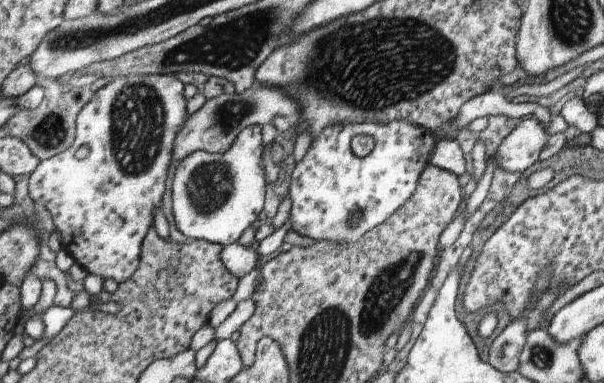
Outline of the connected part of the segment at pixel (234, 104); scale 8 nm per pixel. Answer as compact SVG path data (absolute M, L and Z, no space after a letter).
M255 81L241 93L235 91L230 94L222 93L203 102L204 104L195 113L187 115L181 129L175 134L169 155L171 161L181 161L198 150L211 154L225 153L244 127L271 124L271 119L277 115L287 117L289 123L295 125L302 121L301 108L297 100L284 94L277 86L272 88Z

